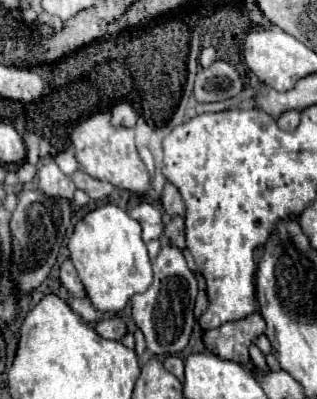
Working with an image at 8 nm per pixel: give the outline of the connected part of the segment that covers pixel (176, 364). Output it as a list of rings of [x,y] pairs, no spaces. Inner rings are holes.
[[[166,357],[164,359],[164,369],[170,371],[174,377],[178,377],[180,381],[184,379],[184,361],[180,357]]]

